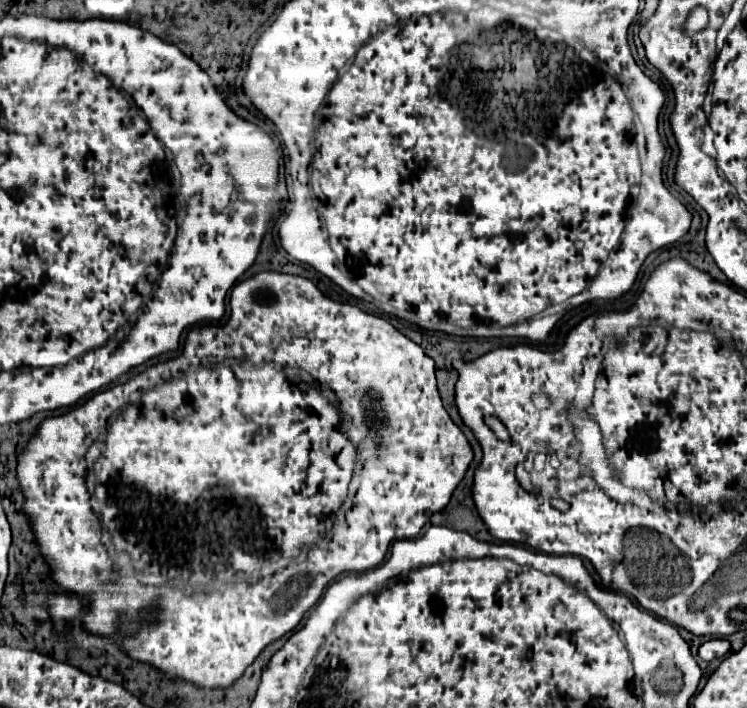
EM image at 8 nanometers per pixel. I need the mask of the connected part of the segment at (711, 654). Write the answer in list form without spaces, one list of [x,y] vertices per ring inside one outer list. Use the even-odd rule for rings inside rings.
[[[712,638],[712,640],[706,640],[700,650],[698,650],[698,656],[706,662],[714,660],[714,658],[720,658],[724,654],[728,654],[730,650],[730,642],[726,638]]]

